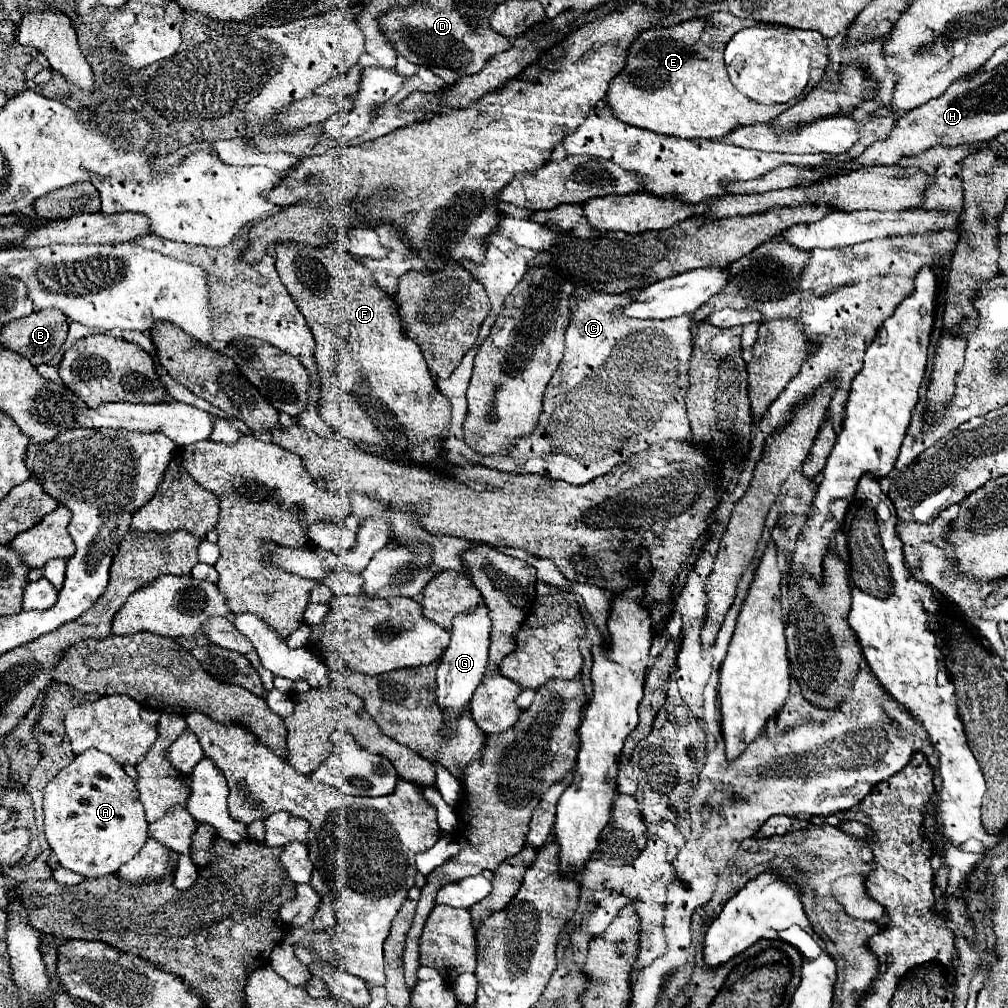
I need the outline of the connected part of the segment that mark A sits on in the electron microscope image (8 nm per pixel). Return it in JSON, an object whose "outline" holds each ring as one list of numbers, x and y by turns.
{"outline":[[97,749,77,755,51,779,45,787,43,817,45,835,59,865,85,879,117,873,123,863,141,851,147,839,145,809,135,783,113,757]]}

